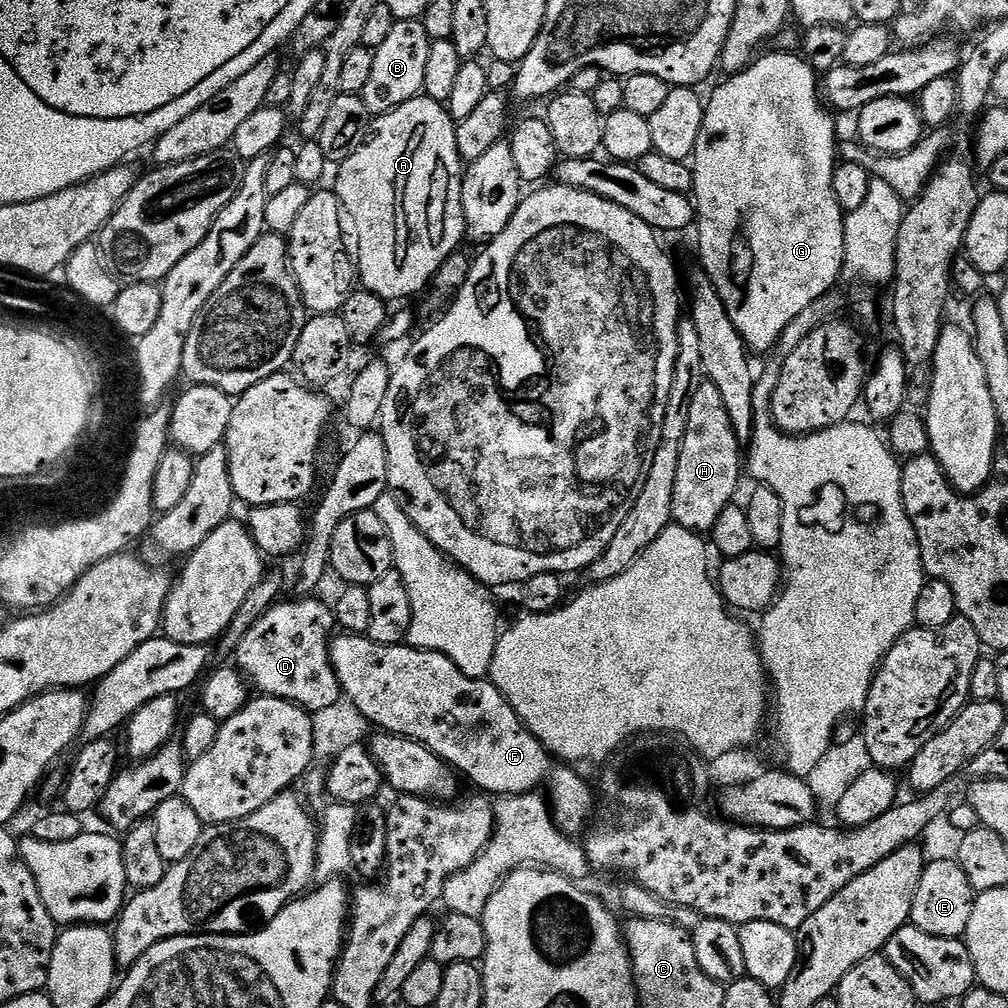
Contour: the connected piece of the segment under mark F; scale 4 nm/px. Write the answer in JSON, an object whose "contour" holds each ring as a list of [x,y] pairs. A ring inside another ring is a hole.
{"contour":[[[340,634],[333,639],[331,645],[332,665],[343,695],[352,699],[357,713],[363,719],[365,716],[370,723],[377,724],[381,733],[404,736],[407,740],[426,746],[461,777],[464,775],[470,783],[477,784],[481,793],[496,798],[535,793],[540,788],[539,784],[549,775],[546,796],[557,828],[573,838],[579,837],[579,832],[584,834],[589,831],[588,823],[596,812],[596,800],[598,801],[593,785],[591,788],[572,766],[560,766],[564,768],[556,768],[552,772],[554,760],[548,749],[520,721],[510,702],[506,702],[504,695],[492,685],[491,679],[470,678],[462,674],[462,670],[458,670],[458,666],[450,662],[450,658],[437,652],[413,648],[407,643],[379,644],[369,640],[364,634]]]}

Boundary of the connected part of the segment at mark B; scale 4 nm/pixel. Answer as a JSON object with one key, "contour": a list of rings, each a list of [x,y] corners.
{"contour":[[[423,19],[397,20],[382,46],[373,51],[370,78],[362,93],[369,114],[373,117],[383,116],[423,93],[426,61],[430,58],[432,41]]]}

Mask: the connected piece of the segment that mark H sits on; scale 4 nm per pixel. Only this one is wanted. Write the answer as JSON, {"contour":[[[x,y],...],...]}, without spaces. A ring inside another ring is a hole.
{"contour":[[[705,382],[698,386],[690,402],[690,422],[686,422],[684,441],[680,443],[678,474],[674,478],[672,519],[686,530],[711,533],[718,514],[737,499],[736,487],[742,472],[742,445],[730,426],[730,414],[718,394],[718,386]]]}

